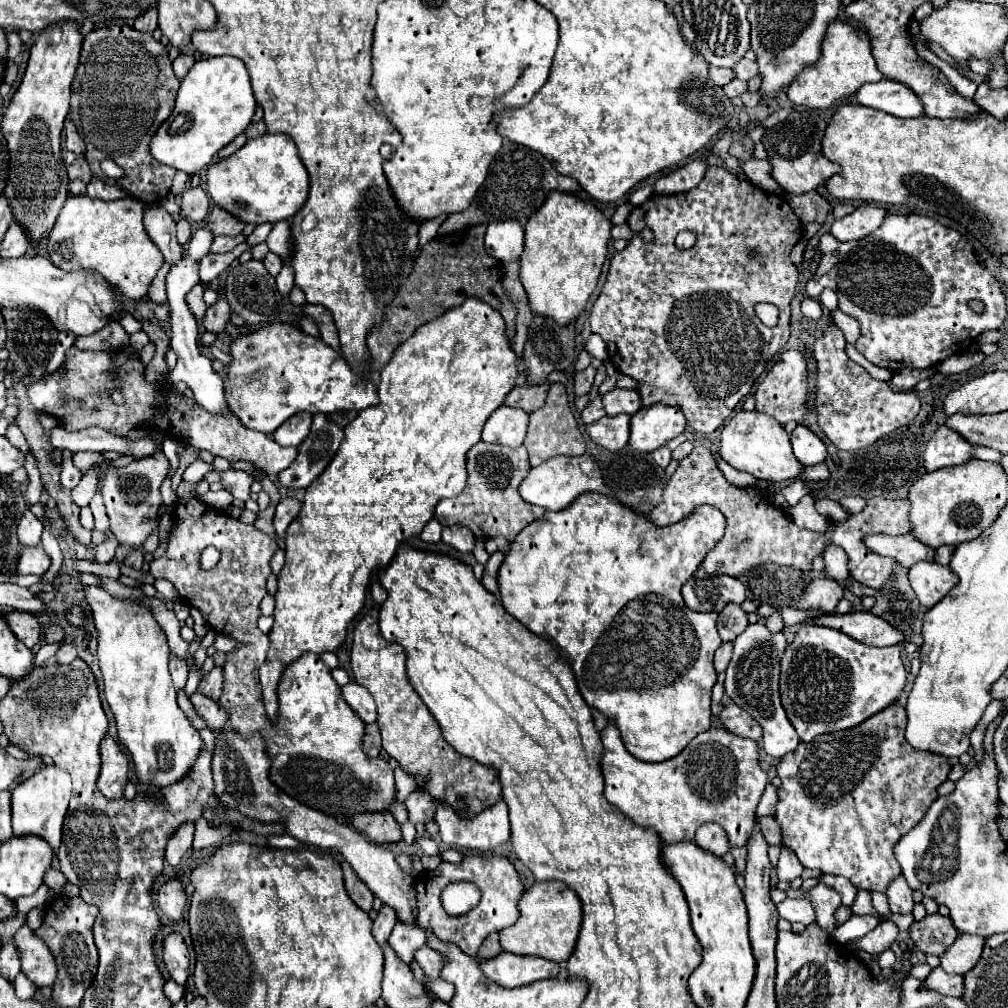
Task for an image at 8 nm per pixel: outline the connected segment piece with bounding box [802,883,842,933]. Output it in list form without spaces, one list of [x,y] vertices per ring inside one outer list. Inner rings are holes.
[[[818,883],[816,887],[804,891],[802,895],[810,901],[812,909],[816,911],[816,921],[818,921],[818,925],[820,925],[826,933],[830,933],[830,931],[836,927],[834,911],[842,905],[842,903],[840,903],[840,895],[838,895],[836,891],[832,891],[830,887],[822,885],[822,883]]]

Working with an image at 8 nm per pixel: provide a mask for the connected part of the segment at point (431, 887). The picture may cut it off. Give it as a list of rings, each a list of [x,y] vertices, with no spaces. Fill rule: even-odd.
[[[466,855],[460,865],[442,861],[434,871],[422,871],[422,875],[416,877],[416,891],[418,891],[418,923],[420,927],[428,927],[440,935],[442,941],[450,941],[460,945],[460,949],[472,957],[476,957],[478,947],[482,941],[492,933],[500,931],[508,925],[512,925],[518,917],[516,903],[520,895],[524,893],[524,885],[512,867],[512,863],[502,855]],[[458,881],[470,881],[482,891],[480,903],[464,913],[464,915],[448,915],[440,903],[440,893],[446,885],[458,883]]]

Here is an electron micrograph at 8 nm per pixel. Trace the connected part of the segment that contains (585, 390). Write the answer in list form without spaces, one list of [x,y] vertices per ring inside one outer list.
[[[590,365],[586,371],[582,371],[582,373],[578,373],[574,377],[574,395],[576,397],[590,393],[590,387],[592,387],[592,381],[594,381],[594,373],[596,373],[596,369]]]

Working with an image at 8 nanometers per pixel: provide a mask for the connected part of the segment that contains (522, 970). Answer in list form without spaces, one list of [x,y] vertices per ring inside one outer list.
[[[500,953],[492,961],[482,961],[480,969],[490,981],[502,987],[530,985],[542,979],[554,979],[560,975],[560,965],[556,961],[540,957],[522,957],[512,953]]]

